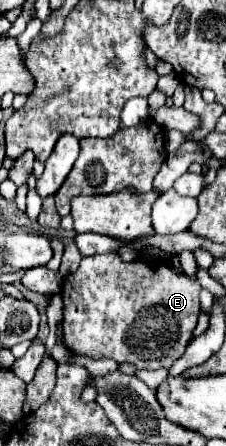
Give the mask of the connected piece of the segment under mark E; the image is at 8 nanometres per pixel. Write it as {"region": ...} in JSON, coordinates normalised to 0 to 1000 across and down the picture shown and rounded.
{"region":[[[518,567],[367,576],[350,603],[288,621],[270,666],[288,684],[288,774],[341,791],[412,805],[491,800],[518,814],[588,814],[606,827],[748,827],[810,791],[881,706],[881,630],[783,612],[748,590],[650,590],[633,581],[553,590]]]}

